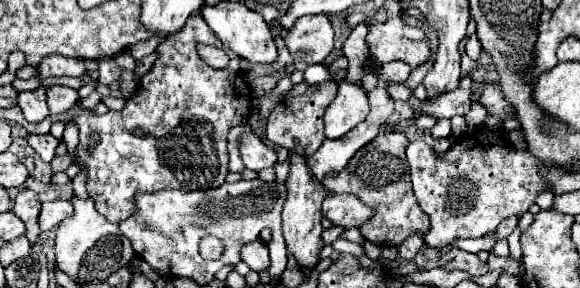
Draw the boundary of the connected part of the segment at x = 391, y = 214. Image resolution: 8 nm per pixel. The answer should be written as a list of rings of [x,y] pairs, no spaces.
[[[386,132],[378,134],[370,144],[362,146],[354,158],[346,164],[346,168],[338,176],[330,176],[324,180],[326,188],[332,192],[344,192],[358,196],[364,204],[374,208],[374,216],[360,228],[362,236],[370,242],[398,246],[412,232],[420,232],[422,236],[428,232],[428,216],[420,210],[414,192],[410,188],[410,168],[406,164],[406,146],[410,140],[402,132]]]

